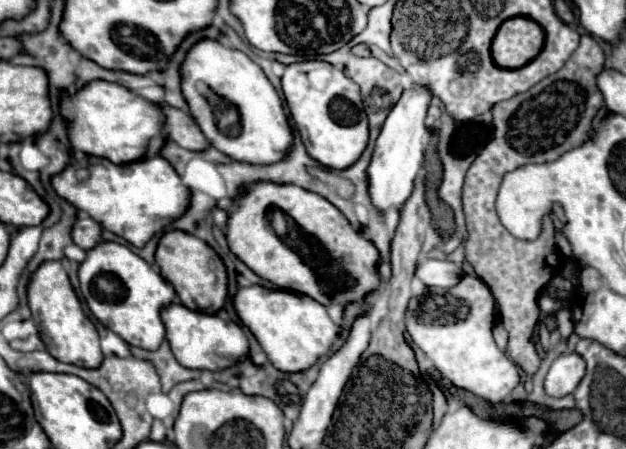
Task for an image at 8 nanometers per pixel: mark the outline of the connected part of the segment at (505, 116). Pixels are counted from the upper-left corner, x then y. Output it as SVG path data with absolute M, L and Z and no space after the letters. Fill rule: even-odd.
M582 36L580 46L556 74L544 78L524 94L498 102L492 108L494 138L490 140L490 146L486 146L486 150L482 150L482 154L478 154L478 158L472 162L464 182L462 200L468 228L464 254L478 278L482 278L492 290L500 308L502 324L510 334L508 354L528 376L532 376L540 366L536 346L530 342L540 314L536 296L558 266L558 254L554 254L554 224L548 216L544 216L542 232L536 240L518 240L502 226L494 202L506 172L512 172L524 164L552 162L566 150L580 146L590 136L592 118L602 108L602 94L596 86L596 76L602 68L604 54L600 44L592 36Z

